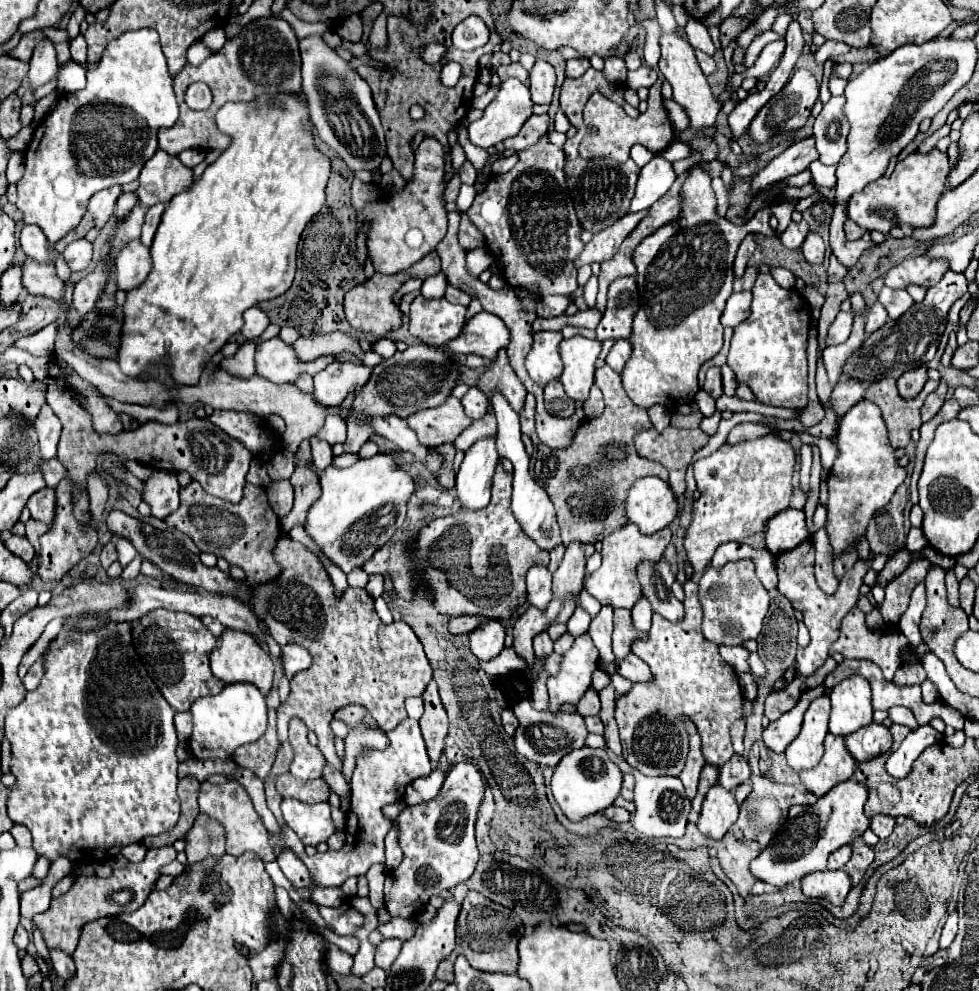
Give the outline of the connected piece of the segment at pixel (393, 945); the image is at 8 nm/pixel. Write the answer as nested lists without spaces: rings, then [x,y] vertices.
[[[382,940],[376,946],[376,966],[388,972],[392,962],[398,958],[400,950],[402,950],[402,940]]]

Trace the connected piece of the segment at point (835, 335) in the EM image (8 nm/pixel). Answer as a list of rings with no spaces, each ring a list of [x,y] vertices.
[[[840,312],[836,316],[836,320],[830,324],[828,328],[828,336],[826,336],[826,346],[834,346],[834,344],[842,344],[848,336],[850,336],[850,328],[852,328],[852,312]]]

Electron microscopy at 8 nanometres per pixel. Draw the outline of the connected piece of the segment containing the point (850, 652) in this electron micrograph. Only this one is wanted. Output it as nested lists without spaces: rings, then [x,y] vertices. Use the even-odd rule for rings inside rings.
[[[852,608],[842,620],[840,638],[832,644],[832,652],[840,652],[842,656],[872,660],[874,664],[878,664],[882,668],[884,676],[890,676],[890,680],[892,680],[902,662],[902,654],[904,654],[904,650],[908,650],[908,646],[910,646],[910,642],[900,630],[876,630],[876,632],[868,630],[864,624],[864,614],[858,608]]]

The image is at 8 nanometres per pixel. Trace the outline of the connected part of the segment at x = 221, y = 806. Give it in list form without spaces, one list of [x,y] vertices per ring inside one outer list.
[[[230,780],[226,784],[202,782],[198,804],[200,804],[200,812],[206,812],[214,818],[220,818],[220,822],[224,824],[224,828],[226,828],[226,854],[240,856],[246,850],[250,850],[250,852],[256,852],[262,858],[262,862],[274,860],[274,852],[272,852],[272,846],[268,842],[268,832],[262,824],[262,818],[256,814],[250,798],[242,790],[242,786],[238,786],[238,782],[234,782],[234,780]]]

